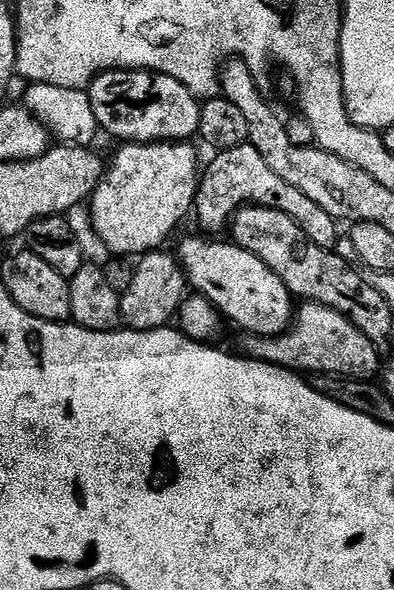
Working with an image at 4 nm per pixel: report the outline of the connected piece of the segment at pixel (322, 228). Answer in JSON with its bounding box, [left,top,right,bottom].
[194,144,337,247]

